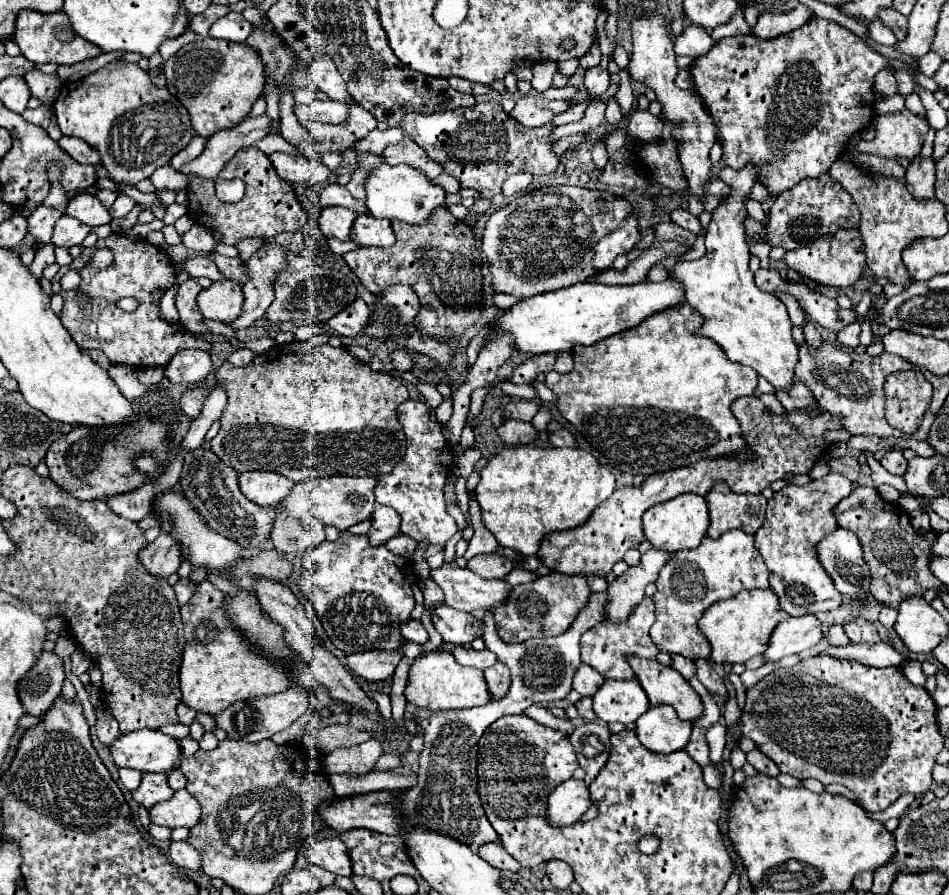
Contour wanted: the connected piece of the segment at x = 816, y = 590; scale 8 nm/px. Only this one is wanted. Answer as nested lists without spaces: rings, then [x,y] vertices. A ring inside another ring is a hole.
[[[828,473],[806,485],[788,485],[774,493],[768,501],[766,519],[754,533],[754,543],[770,569],[770,587],[780,597],[780,605],[792,617],[806,613],[832,611],[842,605],[842,593],[834,587],[832,577],[824,571],[816,545],[838,529],[834,507],[852,493],[852,483],[838,475]]]

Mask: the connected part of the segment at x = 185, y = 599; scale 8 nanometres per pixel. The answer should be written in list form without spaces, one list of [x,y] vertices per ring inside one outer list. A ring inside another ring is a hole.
[[[188,578],[180,579],[173,586],[176,598],[180,606],[183,606],[189,602],[195,592],[196,587],[197,585],[191,582]]]

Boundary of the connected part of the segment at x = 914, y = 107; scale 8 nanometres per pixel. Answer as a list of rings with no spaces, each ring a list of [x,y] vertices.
[[[910,93],[906,97],[906,109],[912,111],[914,115],[920,115],[920,117],[926,115],[926,109],[924,109],[924,105],[922,105],[922,101],[920,101],[920,97],[916,93]]]

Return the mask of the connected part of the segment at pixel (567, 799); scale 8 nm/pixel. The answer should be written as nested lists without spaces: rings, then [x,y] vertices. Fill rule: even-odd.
[[[568,779],[548,797],[548,819],[552,825],[572,825],[592,807],[590,789],[584,781]]]

